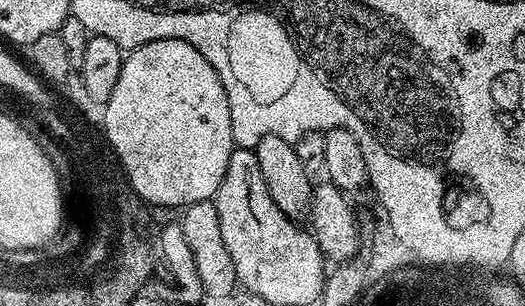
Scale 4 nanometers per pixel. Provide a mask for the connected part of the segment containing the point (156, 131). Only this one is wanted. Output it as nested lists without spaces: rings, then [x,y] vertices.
[[[182,39],[151,41],[125,56],[118,83],[114,83],[114,91],[105,107],[103,131],[107,134],[108,144],[119,157],[133,191],[152,207],[183,207],[213,200],[226,175],[234,148],[230,103],[218,79],[218,71],[214,71],[198,50]]]

